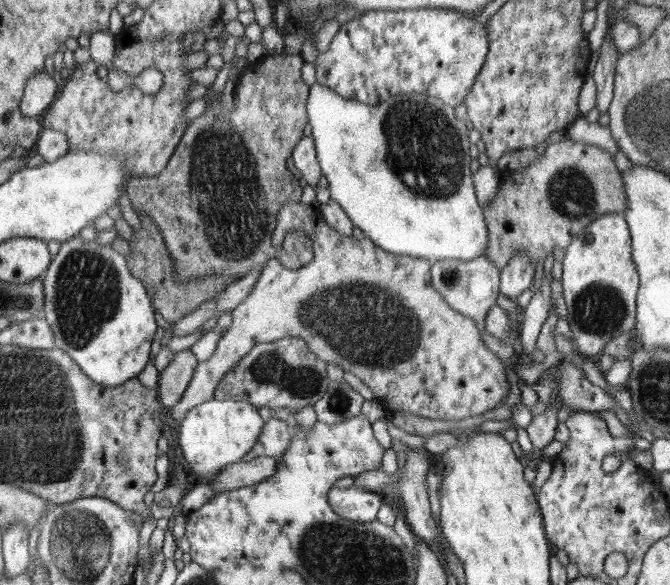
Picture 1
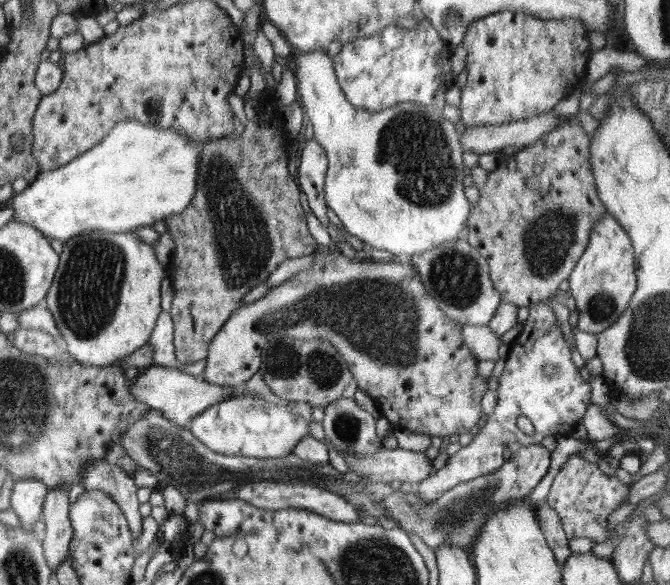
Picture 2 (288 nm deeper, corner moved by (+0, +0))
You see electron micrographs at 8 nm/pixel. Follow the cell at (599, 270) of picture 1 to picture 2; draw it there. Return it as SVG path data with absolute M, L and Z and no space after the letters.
M609 214L603 216L599 222L595 222L589 234L589 244L581 254L581 258L577 260L567 280L571 290L569 306L579 312L575 330L601 334L627 310L633 298L633 292L637 288L633 252L635 250L631 246L629 236L621 230L621 226Z

